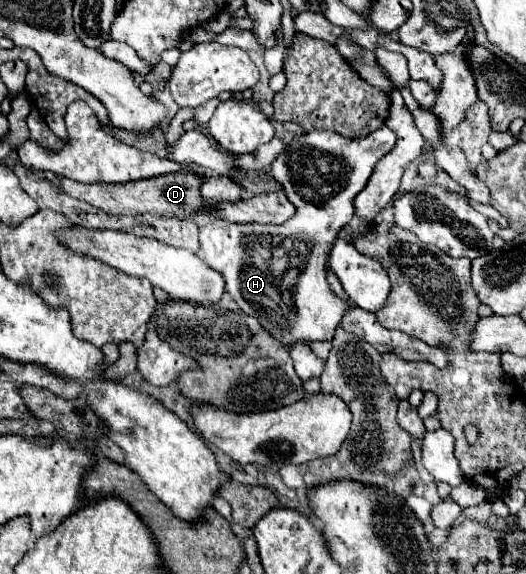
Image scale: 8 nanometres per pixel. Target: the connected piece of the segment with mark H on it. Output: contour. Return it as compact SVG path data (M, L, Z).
M382 124L378 130L364 138L344 138L332 130L312 130L290 142L286 142L284 150L270 164L272 176L284 186L286 194L298 194L298 212L296 218L288 220L282 226L266 226L266 224L232 224L226 220L212 220L200 226L200 244L204 252L204 260L208 266L220 270L226 278L226 290L240 306L240 310L248 316L256 316L260 326L270 332L278 342L286 348L296 344L310 344L316 340L330 340L334 336L334 328L340 324L342 316L348 312L348 302L338 298L326 280L328 256L334 240L340 230L354 216L354 198L364 190L368 178L374 172L384 154L388 154L396 144L396 134Z

